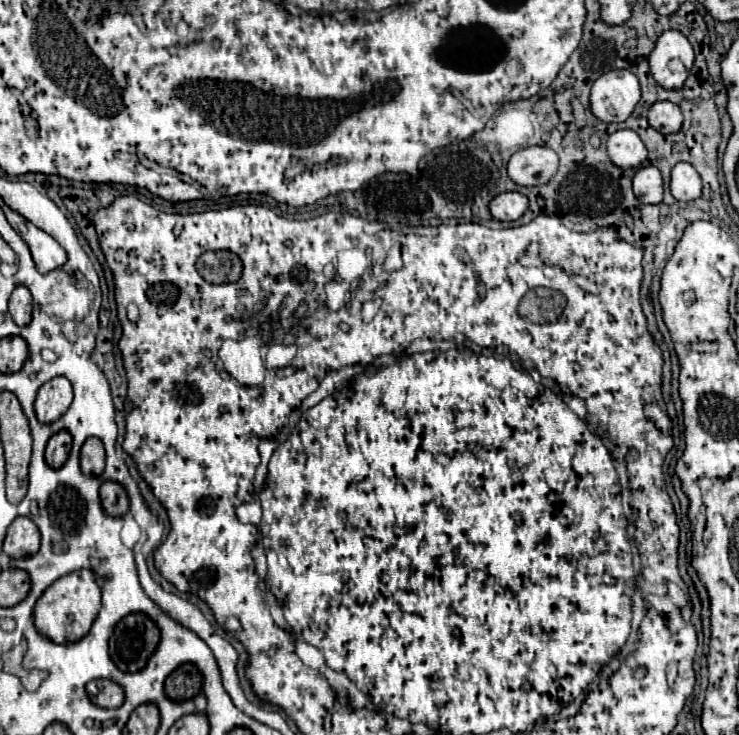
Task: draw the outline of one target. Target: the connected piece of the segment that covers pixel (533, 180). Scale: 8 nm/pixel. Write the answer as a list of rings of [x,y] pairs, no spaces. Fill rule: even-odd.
[[[526,147],[508,161],[508,175],[518,185],[546,185],[558,171],[558,155],[548,147]]]

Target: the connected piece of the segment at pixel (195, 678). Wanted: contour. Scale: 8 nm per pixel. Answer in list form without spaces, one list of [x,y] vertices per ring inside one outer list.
[[[184,663],[180,665],[166,681],[166,693],[174,701],[182,699],[192,699],[200,693],[202,689],[202,673],[198,671],[196,665]]]

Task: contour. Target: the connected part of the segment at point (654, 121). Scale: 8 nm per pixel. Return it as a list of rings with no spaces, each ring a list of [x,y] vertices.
[[[656,101],[650,109],[648,109],[648,121],[650,125],[668,135],[668,133],[676,133],[682,127],[682,113],[680,107],[670,103],[670,101]]]

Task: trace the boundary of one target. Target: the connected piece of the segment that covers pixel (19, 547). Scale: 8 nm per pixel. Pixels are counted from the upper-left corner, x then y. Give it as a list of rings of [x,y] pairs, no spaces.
[[[16,517],[4,539],[4,553],[12,559],[22,559],[38,553],[40,531],[28,517]]]

